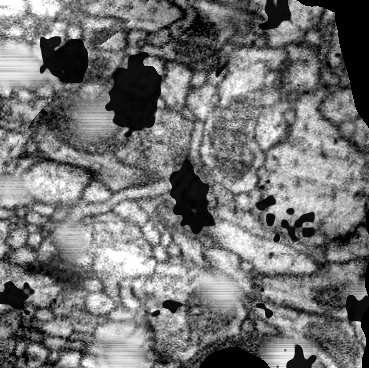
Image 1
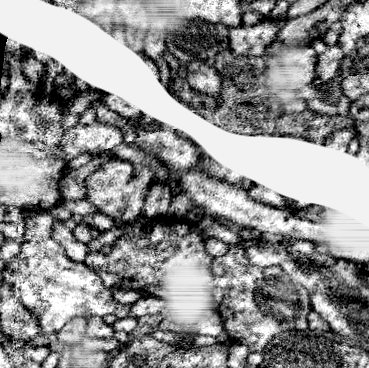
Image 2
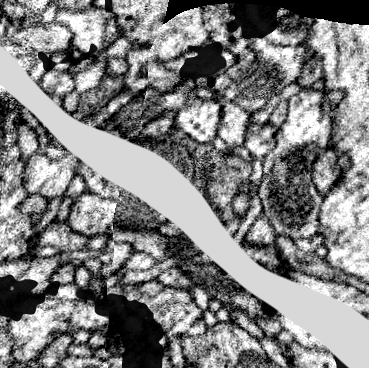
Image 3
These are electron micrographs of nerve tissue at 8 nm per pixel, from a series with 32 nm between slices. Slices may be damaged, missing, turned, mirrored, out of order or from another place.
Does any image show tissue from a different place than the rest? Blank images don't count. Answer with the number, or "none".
none

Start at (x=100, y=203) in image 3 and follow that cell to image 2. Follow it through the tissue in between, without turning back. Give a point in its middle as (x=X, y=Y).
(x=119, y=193)

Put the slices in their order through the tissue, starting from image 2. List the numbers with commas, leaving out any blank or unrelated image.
2, 1, 3

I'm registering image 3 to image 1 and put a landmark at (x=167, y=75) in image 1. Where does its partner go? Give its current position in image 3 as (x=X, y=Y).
(x=227, y=118)

